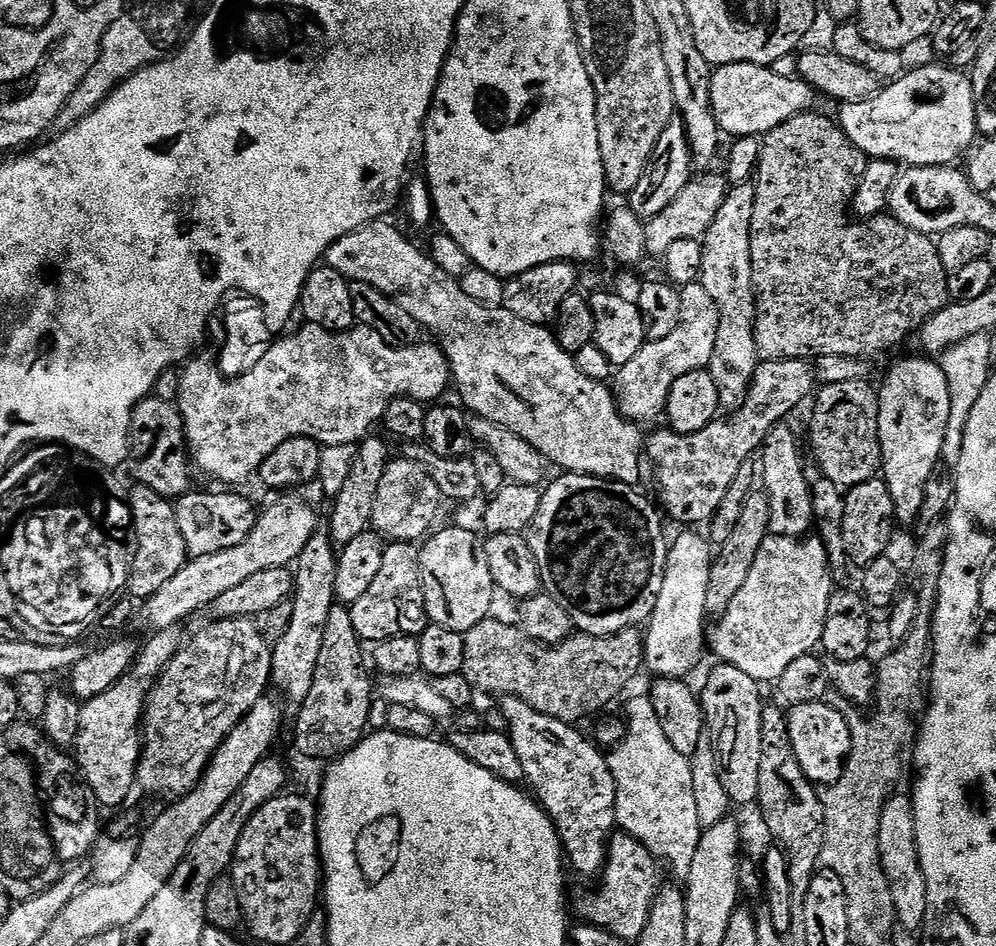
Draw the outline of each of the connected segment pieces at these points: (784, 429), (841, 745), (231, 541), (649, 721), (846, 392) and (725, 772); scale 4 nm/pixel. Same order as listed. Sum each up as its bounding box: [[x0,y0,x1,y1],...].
[[762,423,816,538],[787,703,852,786],[175,490,257,557],[608,695,702,878],[812,379,882,490],[699,662,764,806]]

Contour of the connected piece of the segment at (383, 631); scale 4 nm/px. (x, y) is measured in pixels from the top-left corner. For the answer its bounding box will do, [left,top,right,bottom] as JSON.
[350,542,430,642]

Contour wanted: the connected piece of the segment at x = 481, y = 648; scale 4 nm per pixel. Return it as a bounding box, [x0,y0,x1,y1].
[463,618,644,723]

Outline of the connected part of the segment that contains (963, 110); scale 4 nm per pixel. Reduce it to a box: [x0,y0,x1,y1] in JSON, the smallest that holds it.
[838,64,977,168]

